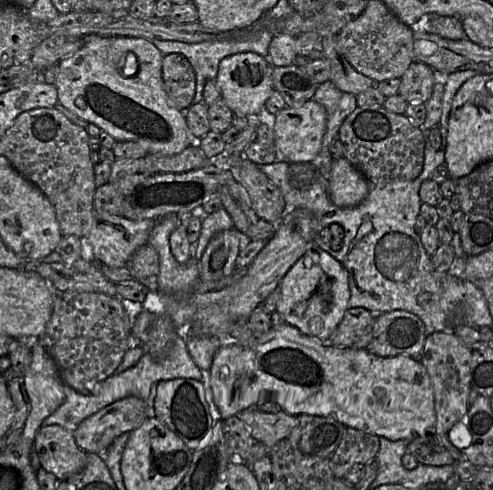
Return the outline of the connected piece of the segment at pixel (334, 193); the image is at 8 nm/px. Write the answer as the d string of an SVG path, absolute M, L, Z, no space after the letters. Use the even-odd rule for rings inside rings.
M346 158L333 159L329 177L329 196L339 208L358 206L368 195L370 184Z

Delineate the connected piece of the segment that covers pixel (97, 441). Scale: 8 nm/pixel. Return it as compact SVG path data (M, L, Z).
M128 396L85 418L72 433L83 451L102 455L116 437L132 432L149 416L153 413L145 400Z

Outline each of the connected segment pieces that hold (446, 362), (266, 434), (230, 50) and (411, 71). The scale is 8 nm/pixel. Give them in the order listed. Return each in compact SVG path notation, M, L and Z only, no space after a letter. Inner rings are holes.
M446 330L427 336L424 348L418 359L426 368L433 386L437 417L435 424L436 434L456 462L462 456L462 451L451 442L449 433L453 426L463 419L469 409L468 397L471 390L472 350L452 330Z
M251 407L239 415L255 441L264 444L268 450L287 438L298 425L298 416L292 416L282 409L276 413L267 413L257 407Z
M262 30L255 34L244 37L227 37L218 40L209 40L199 43L185 43L179 41L152 39L152 43L163 55L178 53L183 55L191 64L196 77L195 95L192 104L200 103L203 99L203 90L209 80L215 80L220 61L230 55L242 52L254 52L268 58L268 48L273 34L270 31Z
M413 61L400 77L398 95L407 103L425 103L431 96L437 73L428 65Z

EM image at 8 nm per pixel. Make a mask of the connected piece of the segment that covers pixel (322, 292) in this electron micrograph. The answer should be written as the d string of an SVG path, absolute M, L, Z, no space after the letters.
M313 243L288 270L279 287L276 311L284 323L296 327L305 335L328 342L342 321L350 299L348 273L342 264Z

